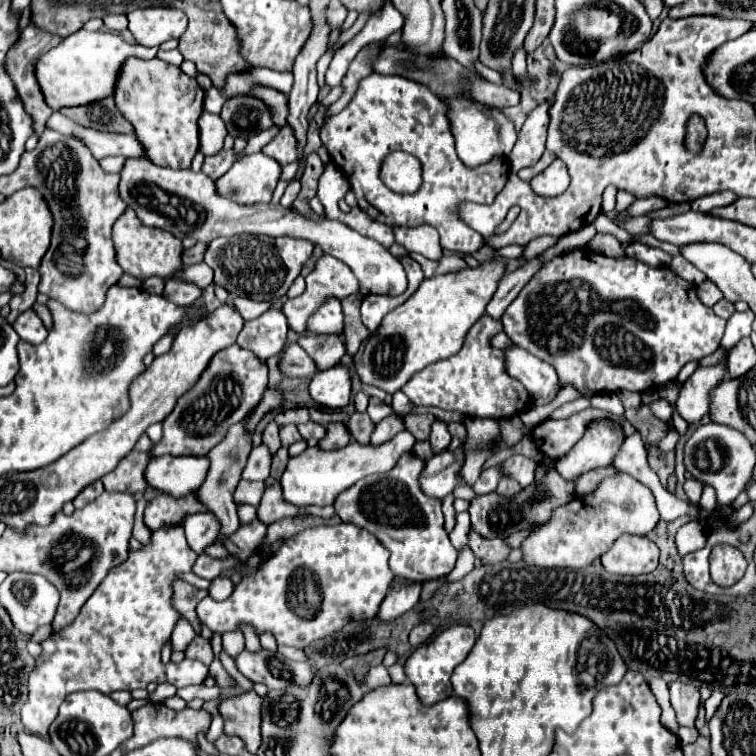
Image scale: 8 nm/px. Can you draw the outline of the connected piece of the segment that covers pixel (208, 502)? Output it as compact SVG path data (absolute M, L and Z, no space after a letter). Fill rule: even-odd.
M250 413L238 421L236 425L232 425L228 429L228 435L208 453L208 459L210 459L210 471L208 471L208 477L204 481L204 485L196 491L196 497L202 505L206 505L212 513L216 513L216 517L220 519L222 523L222 529L220 529L220 535L216 539L216 543L224 545L224 539L228 539L230 535L234 535L240 527L240 521L238 521L238 513L236 513L236 505L232 501L232 495L234 495L234 489L236 485L240 483L240 475L242 475L242 469L246 467L246 459L250 455L250 449L252 449L252 433L246 429L246 423L250 419Z

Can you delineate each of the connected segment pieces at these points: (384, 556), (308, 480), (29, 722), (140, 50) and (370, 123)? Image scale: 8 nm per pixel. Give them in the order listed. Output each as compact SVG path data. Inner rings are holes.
M336 525L336 527L320 527L320 529L306 529L298 533L296 537L288 539L276 555L272 555L262 573L256 573L252 577L242 579L240 585L236 585L234 593L218 603L210 597L204 597L196 613L202 623L206 623L212 631L234 631L238 629L238 623L250 623L258 629L258 633L272 631L278 645L292 645L296 649L308 647L308 643L314 643L316 639L322 639L324 635L330 635L332 631L338 631L348 621L356 619L372 619L378 613L380 603L384 601L390 583L394 579L390 567L388 567L390 551L368 531L350 525ZM310 575L318 581L320 589L310 589Z
M400 431L392 441L384 443L380 447L360 445L356 441L348 443L342 449L332 449L332 451L324 451L318 445L308 447L304 453L300 453L296 457L290 457L290 461L286 465L286 471L280 477L282 497L284 497L284 501L298 503L300 507L314 505L314 503L316 505L334 503L338 493L352 487L358 479L364 479L364 477L374 475L374 473L390 471L396 465L396 461L400 459L400 455L404 451L410 451L414 443L416 443L416 439L414 439L412 433Z
M162 527L160 531L152 533L152 545L142 547L140 551L132 551L130 557L120 565L114 567L108 573L108 579L94 591L94 595L84 603L80 615L60 629L58 633L52 633L46 641L42 641L42 653L36 659L36 665L28 677L28 701L22 707L22 723L28 733L46 737L48 727L58 715L58 707L62 701L76 691L84 689L98 689L104 695L110 695L114 691L134 691L134 689L146 689L148 683L171 683L177 689L186 685L200 685L208 675L208 667L200 661L184 659L180 663L166 663L166 675L172 675L170 681L166 675L160 675L164 669L164 663L160 661L160 649L170 639L172 629L180 617L180 613L172 607L172 581L178 573L192 571L192 565L196 561L196 553L190 549L184 527Z
M80 29L66 37L58 47L44 53L36 63L36 77L44 91L46 103L58 111L62 107L76 107L92 101L100 101L114 95L114 87L118 81L118 73L122 69L122 63L130 57L138 59L154 59L158 53L158 47L142 47L142 45L130 45L122 39L118 33L110 31L86 31Z
M370 73L368 77L364 77L358 83L358 91L352 97L352 101L346 105L344 111L340 111L338 115L326 119L326 123L322 125L320 131L322 143L328 151L328 155L332 157L332 163L346 175L350 189L356 195L358 207L362 211L368 211L368 215L380 223L386 225L398 225L398 227L416 227L420 223L428 223L434 225L440 231L440 243L444 251L456 251L460 255L472 255L476 253L484 241L482 235L472 231L468 225L464 225L458 215L456 215L456 207L460 201L474 201L474 203L494 203L496 195L502 191L502 187L508 181L508 159L504 157L496 157L480 167L466 167L454 149L454 135L450 131L450 119L448 119L448 105L438 99L436 95L432 95L432 91L428 91L428 87L420 85L420 83L412 83L400 75L376 75ZM392 151L406 151L410 155L414 155L416 159L420 159L422 163L422 177L424 183L420 187L418 193L414 195L398 195L394 191L390 191L382 179L380 179L380 165L382 161L392 153Z

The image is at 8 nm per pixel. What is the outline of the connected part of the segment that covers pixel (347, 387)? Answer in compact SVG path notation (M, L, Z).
M346 365L330 367L328 371L320 371L312 377L310 395L316 403L324 407L330 409L346 407L350 401L350 393L352 393L352 377Z

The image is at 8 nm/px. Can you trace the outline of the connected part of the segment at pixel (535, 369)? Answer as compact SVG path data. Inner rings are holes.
M520 347L504 349L504 365L506 373L518 379L530 393L536 405L550 403L558 393L558 379L552 365L536 359L532 353Z

